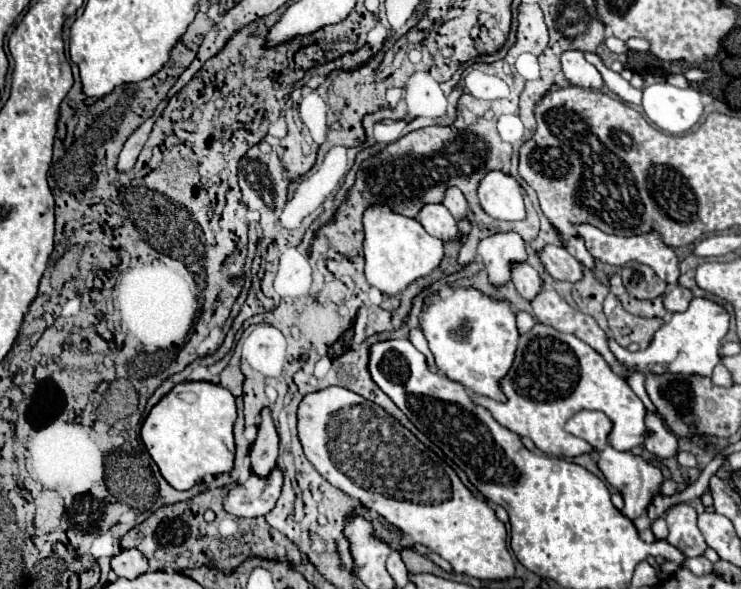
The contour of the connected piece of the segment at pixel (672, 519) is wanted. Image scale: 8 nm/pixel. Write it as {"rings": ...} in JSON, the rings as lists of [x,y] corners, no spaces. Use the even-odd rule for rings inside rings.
{"rings":[[[674,504],[664,514],[668,522],[668,542],[680,548],[686,556],[702,556],[706,540],[696,526],[696,510],[688,504]]]}

